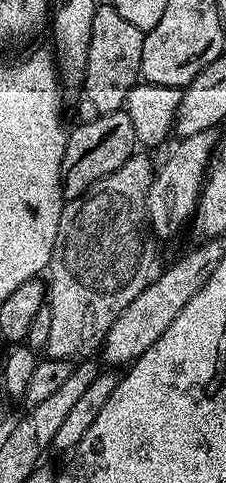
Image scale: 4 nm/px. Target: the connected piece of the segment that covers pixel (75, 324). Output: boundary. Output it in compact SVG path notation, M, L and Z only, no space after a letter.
M141 151L123 163L93 188L79 197L72 198L61 212L57 246L49 260L48 276L53 276L47 285L47 307L51 311L51 336L44 352L55 360L85 359L100 350L110 327L123 315L123 311L148 287L158 272L157 245L153 228L149 225L149 189L153 186L155 165Z

